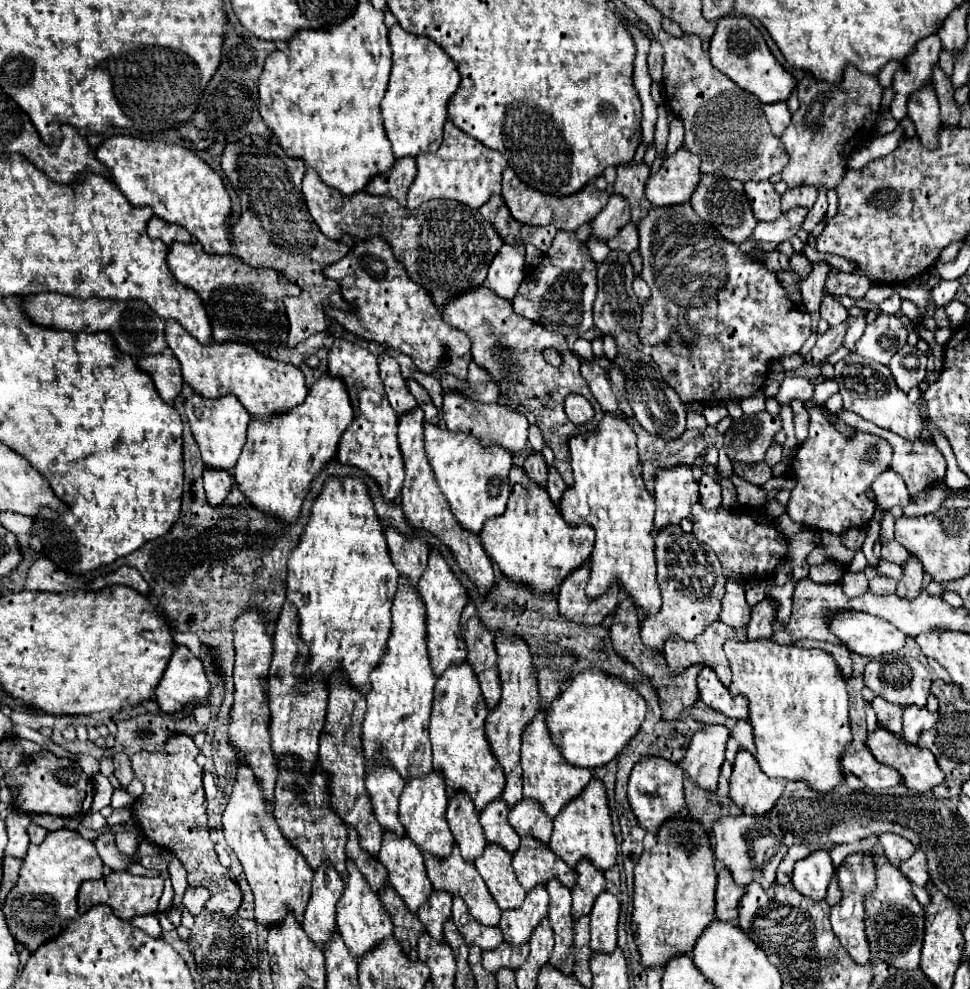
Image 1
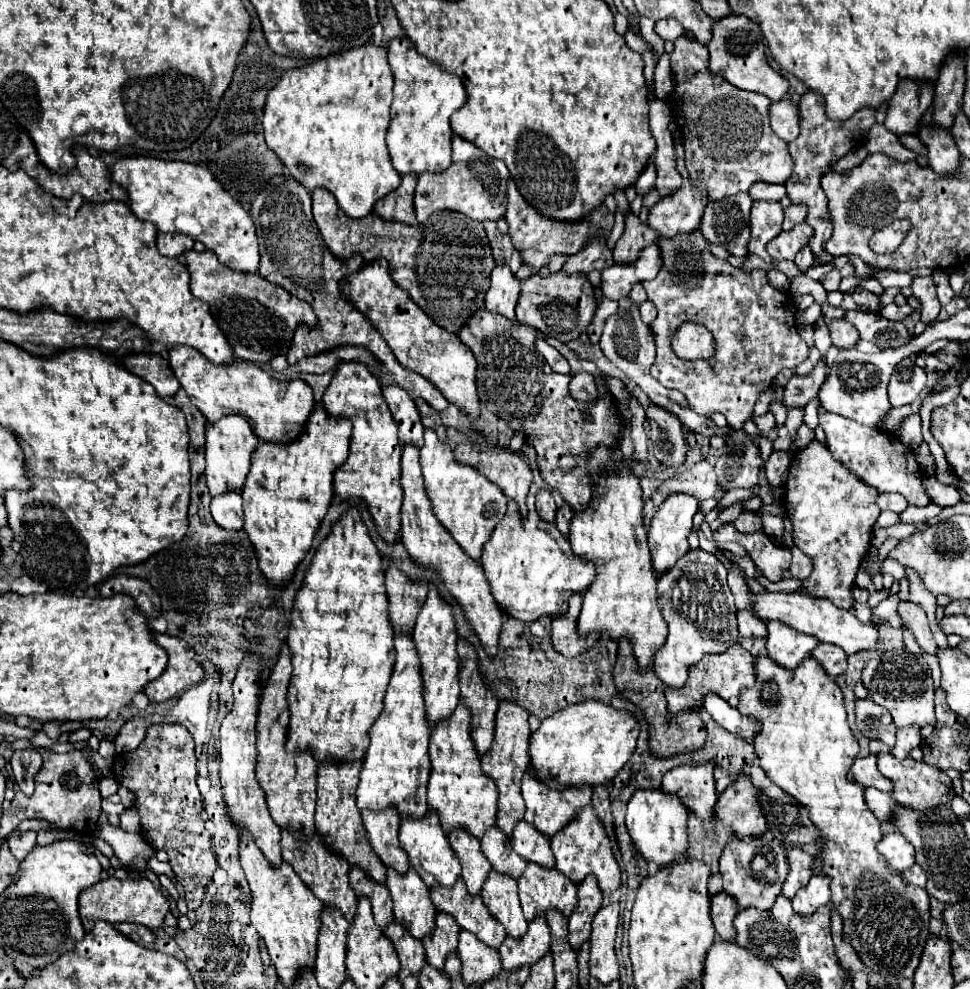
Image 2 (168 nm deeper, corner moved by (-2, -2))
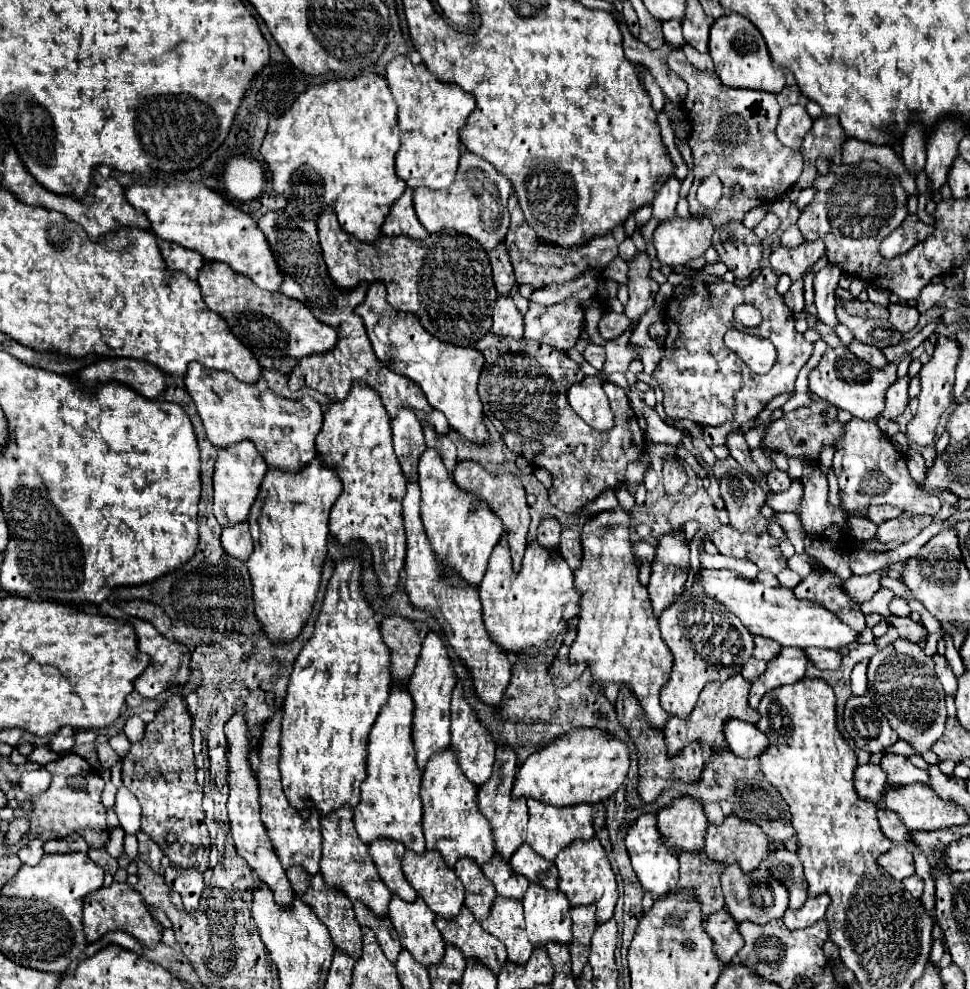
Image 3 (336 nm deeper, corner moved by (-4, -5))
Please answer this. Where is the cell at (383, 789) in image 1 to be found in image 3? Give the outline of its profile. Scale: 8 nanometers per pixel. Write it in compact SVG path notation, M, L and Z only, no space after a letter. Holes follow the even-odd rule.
M376 839L368 847L370 847L370 855L376 863L376 869L382 877L382 881L390 887L390 891L396 893L398 897L402 897L404 901L414 901L416 891L412 889L412 885L406 881L406 877L402 873L402 855L404 855L406 847L394 839Z

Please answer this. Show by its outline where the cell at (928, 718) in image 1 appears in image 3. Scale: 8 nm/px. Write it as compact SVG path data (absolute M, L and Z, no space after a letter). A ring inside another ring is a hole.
M886 753L882 757L882 763L880 765L888 773L888 787L908 785L912 781L920 781L920 783L928 783L930 781L928 771L922 771L922 769L914 767L906 755Z

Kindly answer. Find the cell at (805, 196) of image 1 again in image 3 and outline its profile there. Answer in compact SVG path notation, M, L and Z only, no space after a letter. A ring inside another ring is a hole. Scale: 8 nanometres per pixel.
M790 225L790 227L782 233L782 239L780 239L780 243L786 245L786 247L796 247L796 245L800 245L802 241L804 241L804 239L802 239L802 233L800 233L798 225Z

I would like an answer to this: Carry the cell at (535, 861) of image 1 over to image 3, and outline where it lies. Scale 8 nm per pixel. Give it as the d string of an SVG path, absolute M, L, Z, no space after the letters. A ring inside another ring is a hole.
M530 883L522 905L526 931L532 945L546 945L550 941L572 941L570 903L560 889L544 889L536 883Z

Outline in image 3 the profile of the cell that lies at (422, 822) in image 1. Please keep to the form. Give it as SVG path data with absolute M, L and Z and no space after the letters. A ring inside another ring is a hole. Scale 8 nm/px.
M426 849L422 853L406 851L406 855L402 859L402 871L404 871L408 883L416 889L416 893L426 901L426 905L436 915L456 917L460 913L460 907L464 903L464 885L458 879L458 875L454 873L454 869L448 869L448 865L444 865L444 857L440 855L440 851L436 851L436 849Z

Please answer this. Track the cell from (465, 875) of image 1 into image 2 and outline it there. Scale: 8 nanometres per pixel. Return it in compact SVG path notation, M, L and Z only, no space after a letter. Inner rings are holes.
M458 880L454 886L436 886L430 890L432 904L436 912L444 912L452 916L462 930L472 932L480 942L486 946L498 948L504 938L504 926L498 924L494 918L490 918L490 912L486 910L480 896L470 896L464 882Z

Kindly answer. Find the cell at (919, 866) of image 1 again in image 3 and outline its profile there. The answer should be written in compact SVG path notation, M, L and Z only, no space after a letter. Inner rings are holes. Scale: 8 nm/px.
M912 875L908 879L902 881L904 887L914 895L914 897L922 897L922 891L924 891L924 881L918 877L918 875Z

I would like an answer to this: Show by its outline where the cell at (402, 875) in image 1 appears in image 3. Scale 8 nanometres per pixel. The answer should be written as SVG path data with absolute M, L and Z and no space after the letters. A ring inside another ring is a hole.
M392 895L388 917L394 929L398 931L402 947L410 951L416 961L430 965L442 959L444 939L440 937L440 931L434 925L432 909L428 909L422 897L416 897L416 901L408 903Z

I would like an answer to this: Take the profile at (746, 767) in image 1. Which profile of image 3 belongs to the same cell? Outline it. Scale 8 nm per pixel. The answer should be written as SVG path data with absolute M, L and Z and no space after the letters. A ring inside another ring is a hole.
M732 813L724 817L720 825L708 825L704 851L722 865L740 863L740 867L748 873L760 865L768 853L768 843L770 839L758 825Z

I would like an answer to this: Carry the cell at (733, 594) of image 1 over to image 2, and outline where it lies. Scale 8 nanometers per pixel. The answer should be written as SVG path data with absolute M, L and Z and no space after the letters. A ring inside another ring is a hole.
M742 610L738 612L738 630L742 638L766 638L768 630L766 624L760 622L752 612Z

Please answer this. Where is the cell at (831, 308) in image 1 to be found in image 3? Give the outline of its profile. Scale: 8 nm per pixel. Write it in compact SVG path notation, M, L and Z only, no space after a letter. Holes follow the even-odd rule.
M852 339L852 343L848 345L848 349L850 349L858 359L870 363L872 367L878 367L878 369L880 369L880 367L884 367L884 365L888 363L886 357L882 355L882 351L876 349L874 345L866 345L866 343L862 343L862 341Z

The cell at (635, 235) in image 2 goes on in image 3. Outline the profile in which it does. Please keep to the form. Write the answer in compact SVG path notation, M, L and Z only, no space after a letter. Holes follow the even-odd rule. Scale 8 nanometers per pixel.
M636 253L636 257L628 263L628 303L624 313L628 315L630 321L638 321L640 315L654 305L656 293L658 293L658 283L650 277L650 259L648 253Z

